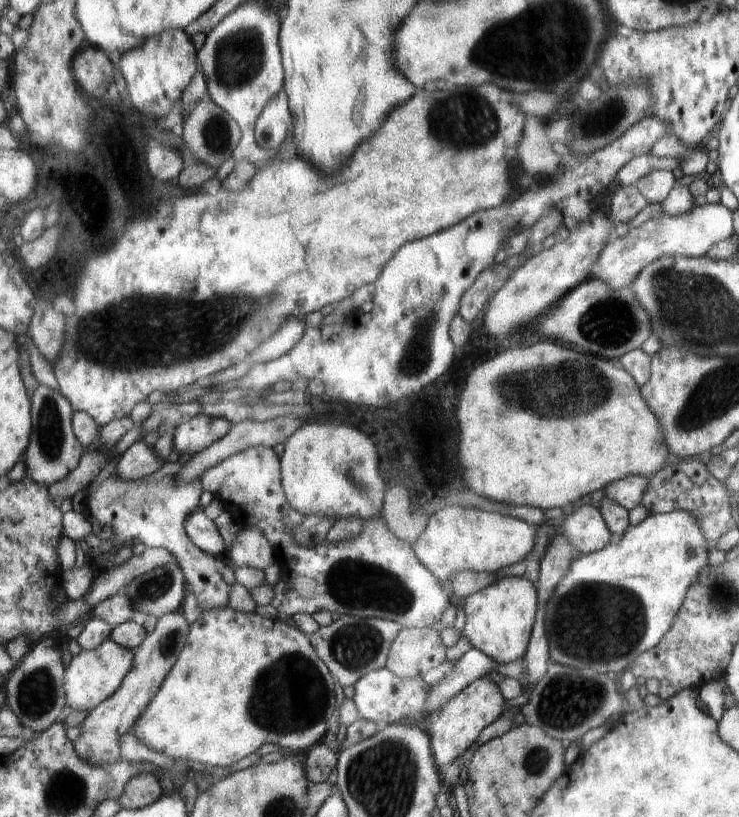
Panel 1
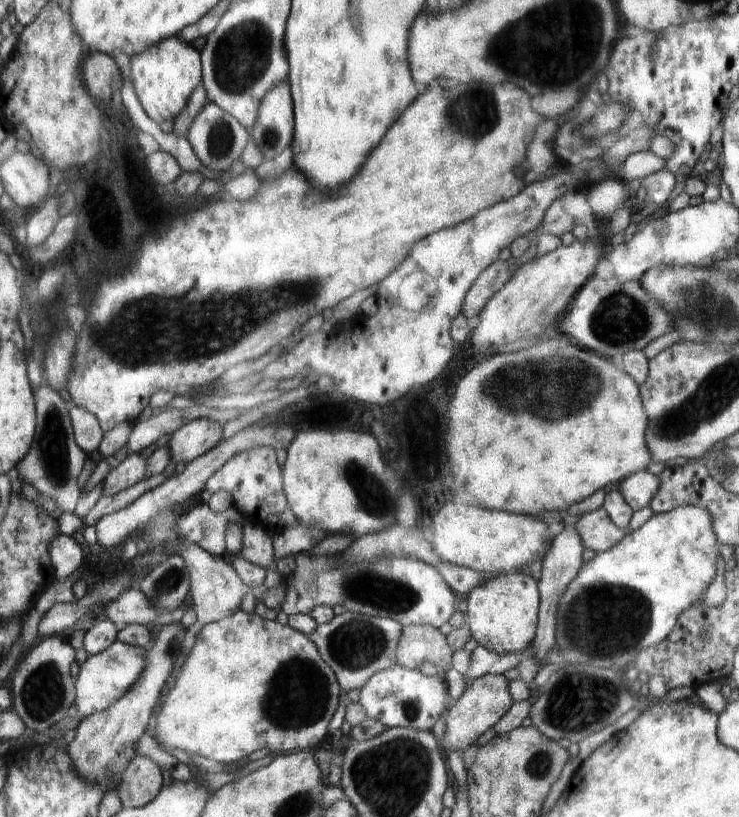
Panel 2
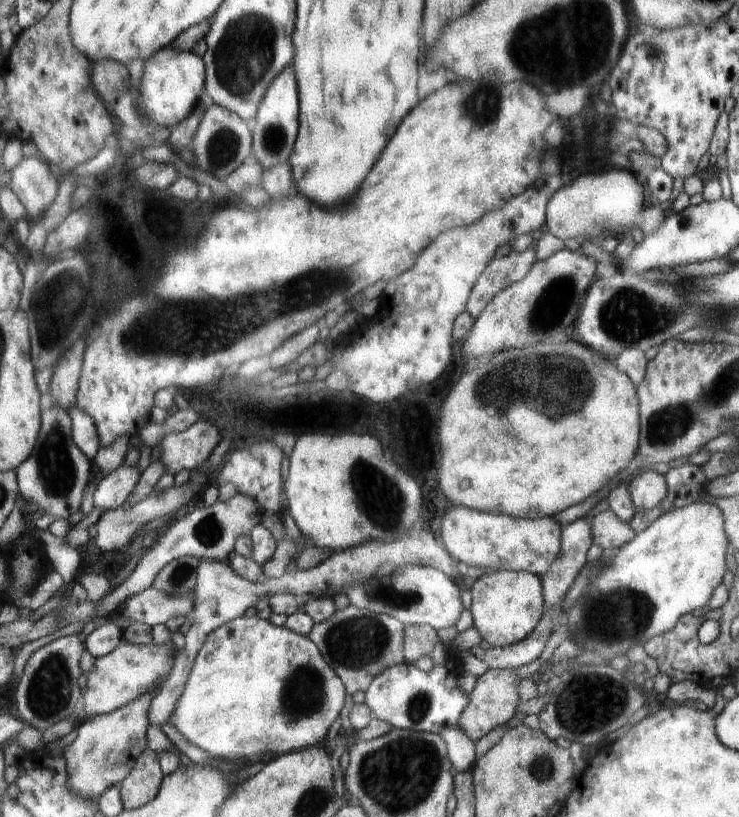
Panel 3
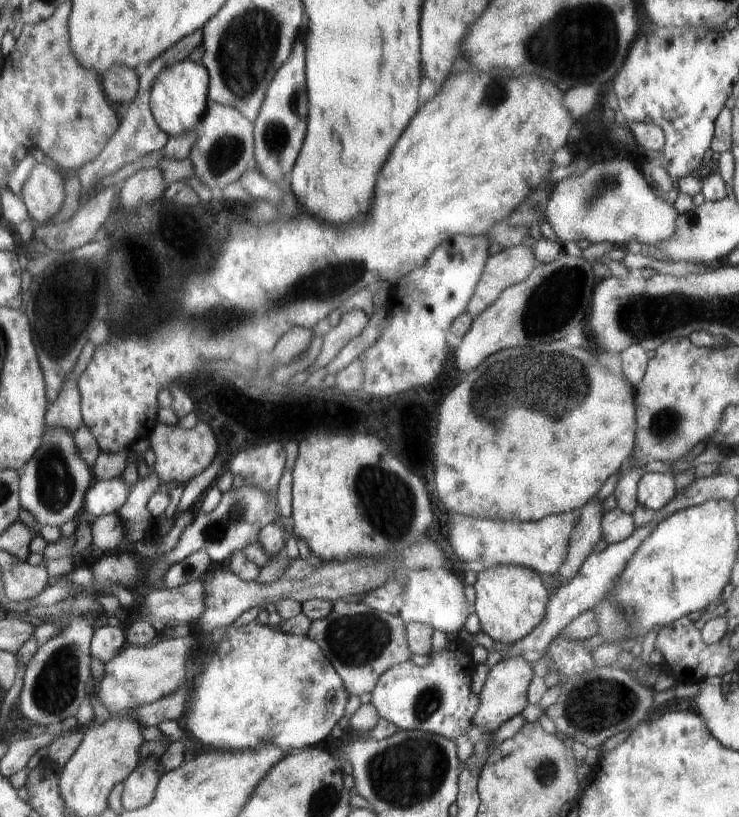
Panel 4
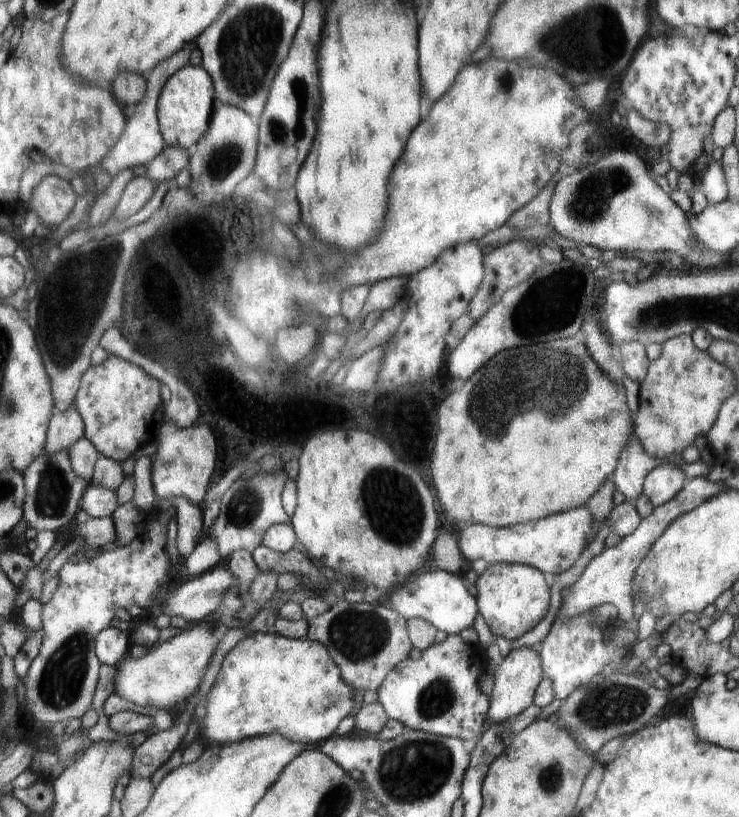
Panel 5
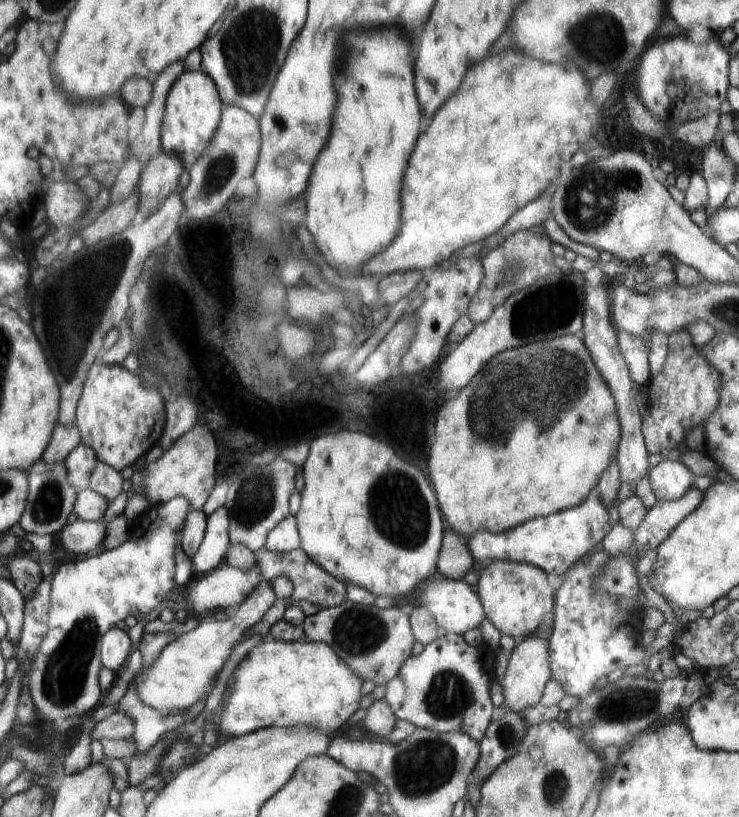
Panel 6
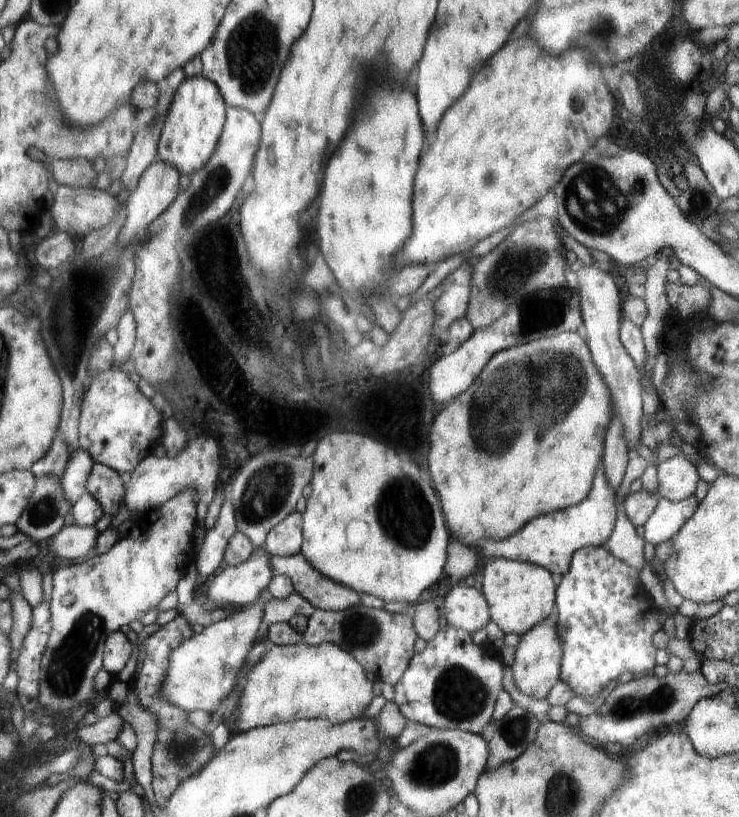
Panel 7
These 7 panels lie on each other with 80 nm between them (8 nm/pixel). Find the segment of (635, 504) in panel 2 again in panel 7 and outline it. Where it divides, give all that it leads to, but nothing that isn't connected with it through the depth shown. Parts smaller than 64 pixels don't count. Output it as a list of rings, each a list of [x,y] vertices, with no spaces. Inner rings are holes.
[[[676,455],[657,465],[657,494],[671,501],[681,501],[694,495],[700,475],[695,463],[684,455]]]

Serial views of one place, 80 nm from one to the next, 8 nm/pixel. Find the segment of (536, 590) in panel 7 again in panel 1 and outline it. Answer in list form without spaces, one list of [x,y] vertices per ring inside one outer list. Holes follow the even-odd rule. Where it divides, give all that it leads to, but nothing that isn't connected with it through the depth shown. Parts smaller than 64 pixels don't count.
[[[503,577],[467,597],[463,608],[466,614],[463,634],[469,638],[473,648],[484,651],[498,664],[524,658],[532,640],[536,602],[540,602],[536,600],[536,589],[525,577]]]

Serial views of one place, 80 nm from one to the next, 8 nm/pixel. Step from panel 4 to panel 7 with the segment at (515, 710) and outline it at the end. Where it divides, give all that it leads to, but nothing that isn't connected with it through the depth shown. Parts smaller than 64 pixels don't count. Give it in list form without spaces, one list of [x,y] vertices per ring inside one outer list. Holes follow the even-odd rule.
[[[556,617],[546,619],[546,622],[530,629],[528,633],[521,636],[512,662],[516,687],[520,692],[535,698],[547,698],[553,686],[561,678],[563,654],[563,640],[557,631]]]

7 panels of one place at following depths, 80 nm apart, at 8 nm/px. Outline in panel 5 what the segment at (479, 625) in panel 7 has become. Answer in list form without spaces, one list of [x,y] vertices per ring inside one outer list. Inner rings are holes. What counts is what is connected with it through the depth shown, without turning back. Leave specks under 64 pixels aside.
[[[425,569],[418,576],[417,573],[412,574],[404,586],[390,592],[387,604],[404,618],[427,620],[448,635],[458,635],[465,628],[473,626],[480,613],[477,599],[468,591],[465,579],[442,569]]]

